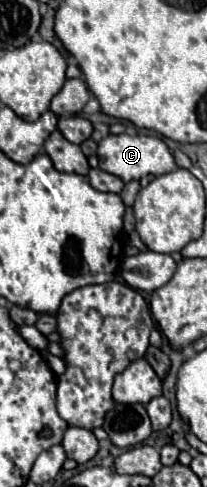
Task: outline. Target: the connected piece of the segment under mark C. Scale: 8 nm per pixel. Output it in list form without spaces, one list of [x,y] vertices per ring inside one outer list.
[[[107,135],[105,141],[101,139],[97,145],[97,157],[99,157],[99,167],[107,173],[113,173],[121,177],[125,183],[131,179],[141,179],[145,175],[163,175],[171,173],[175,169],[175,159],[167,145],[153,135]]]

